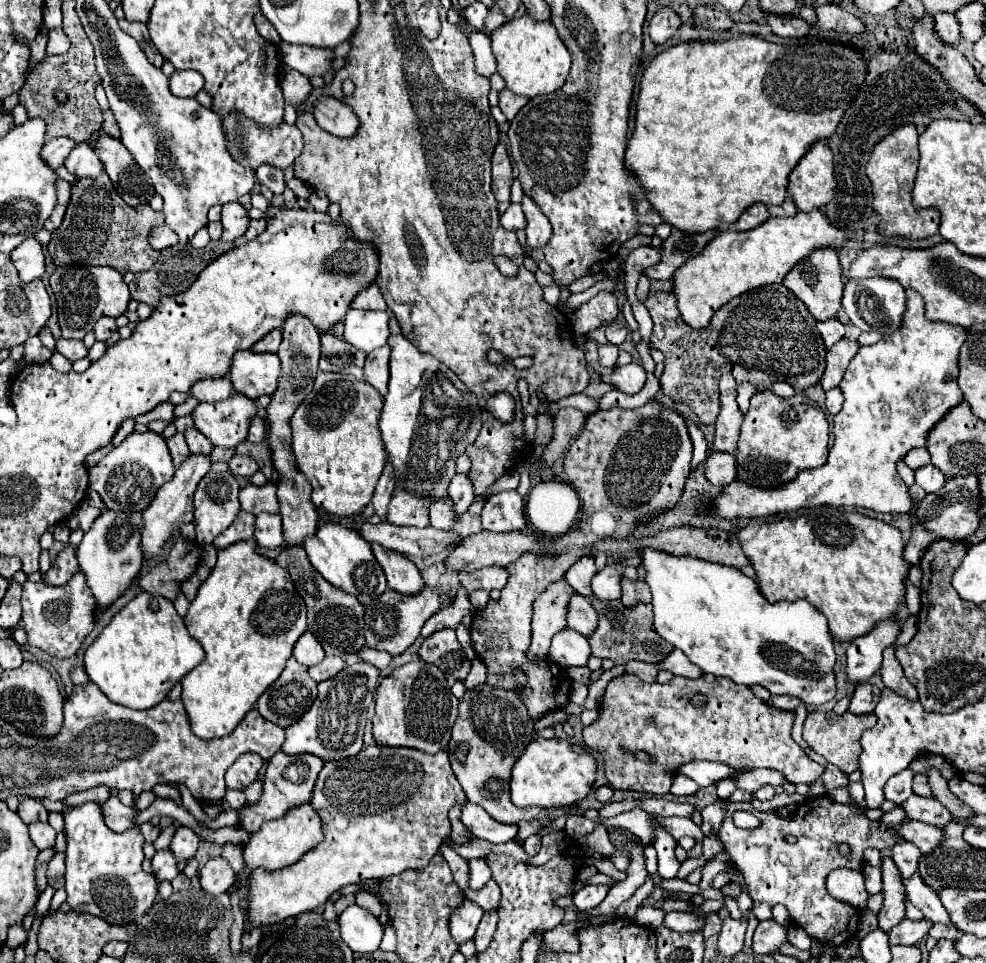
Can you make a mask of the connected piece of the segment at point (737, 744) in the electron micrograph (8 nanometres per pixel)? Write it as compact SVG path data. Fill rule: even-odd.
M623 674L607 684L599 714L601 718L593 726L583 728L583 740L589 750L597 750L603 756L607 786L615 790L637 790L659 796L667 794L679 764L687 760L713 760L727 764L733 770L769 768L781 772L791 784L811 784L823 774L823 766L809 760L803 748L791 738L793 712L783 712L761 702L749 688L743 688L727 678L701 674L697 680L687 680L681 676L673 676L667 684L647 684L633 674ZM695 694L705 696L705 706L697 708L691 704L691 698ZM633 752L647 752L653 758L653 764L641 764L641 760L637 760Z

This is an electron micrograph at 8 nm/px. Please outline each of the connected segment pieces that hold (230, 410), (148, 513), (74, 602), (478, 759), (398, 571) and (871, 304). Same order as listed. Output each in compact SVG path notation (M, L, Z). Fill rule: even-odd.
M233 394L223 402L199 402L191 412L195 428L205 434L213 446L235 448L245 442L249 420L255 416L255 402L247 396Z
M189 454L189 458L175 470L173 478L165 482L159 492L155 494L149 508L143 512L143 554L155 556L163 544L169 540L169 536L187 522L193 522L193 492L199 484L199 480L211 470L211 458L205 454Z
M79 570L73 578L63 586L45 586L41 582L25 582L22 586L22 620L25 622L27 642L31 646L41 648L43 652L55 658L69 658L73 656L83 640L95 626L97 620L97 600L91 594L83 572Z
M481 684L473 690L467 690L459 704L459 718L453 726L447 754L451 760L451 768L461 784L467 800L473 804L479 804L485 812L489 812L489 816L493 820L503 822L503 824L519 824L521 820L527 820L527 822L537 820L541 824L541 828L549 828L551 826L551 810L547 810L547 808L515 808L509 800L511 768L513 768L519 752L523 752L523 748L527 748L527 744L533 740L533 736L535 736L533 724L535 724L535 720L531 720L527 716L527 708L523 708L523 704L519 704L519 698L515 698L513 692Z
M371 546L371 548L373 548L373 554L387 576L389 590L399 592L399 594L407 594L407 596L415 596L425 588L417 566L407 556L379 548L379 546Z
M891 278L851 280L851 284L845 284L845 292L843 292L843 308L849 320L859 330L875 330L879 334L891 334L893 330L901 328L903 314L907 310L905 302L907 302L905 288L897 280L891 280Z

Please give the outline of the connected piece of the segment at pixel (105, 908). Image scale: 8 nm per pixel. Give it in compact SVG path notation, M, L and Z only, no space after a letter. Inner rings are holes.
M87 802L65 814L65 836L65 890L67 904L73 912L91 914L119 926L139 920L153 906L157 898L157 880L141 868L145 856L139 826L133 826L133 832L115 834L103 826L99 804Z

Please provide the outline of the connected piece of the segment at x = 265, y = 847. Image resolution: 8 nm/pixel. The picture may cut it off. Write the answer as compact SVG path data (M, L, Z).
M305 802L291 808L283 818L265 822L243 846L243 856L251 870L253 868L265 868L265 870L287 868L289 864L295 864L295 860L299 860L307 850L315 848L315 844L319 844L321 840L323 840L321 818L311 806L311 802Z

